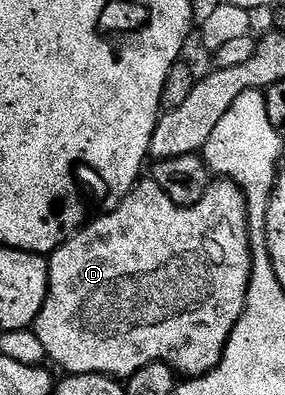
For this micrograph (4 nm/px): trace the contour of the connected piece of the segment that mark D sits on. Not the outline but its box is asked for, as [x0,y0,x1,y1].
[34,178,252,378]

